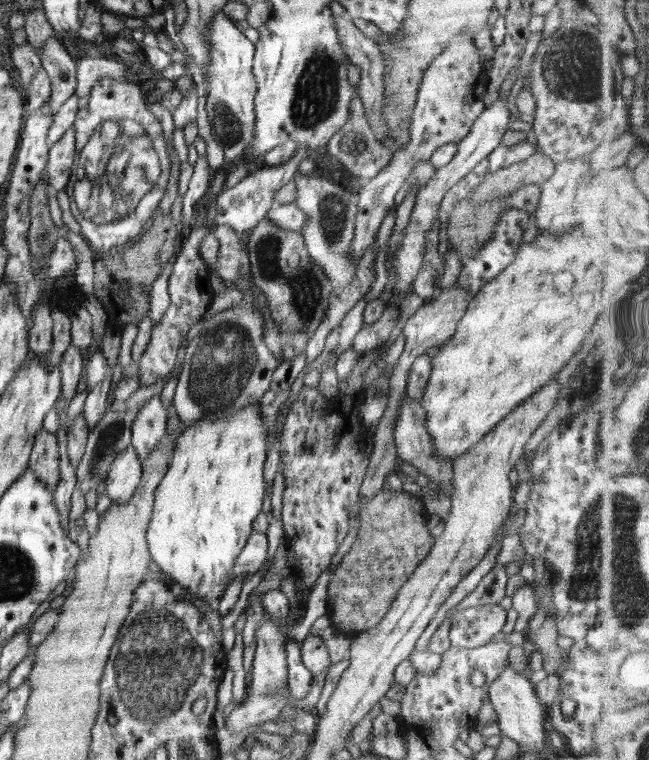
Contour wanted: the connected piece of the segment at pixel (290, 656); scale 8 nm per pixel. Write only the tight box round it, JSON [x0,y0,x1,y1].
[285,639,312,700]

